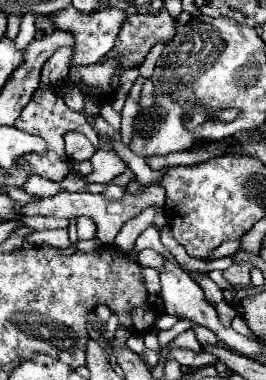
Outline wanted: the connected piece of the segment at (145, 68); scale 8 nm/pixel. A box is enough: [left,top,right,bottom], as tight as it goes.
[139,42,166,79]

